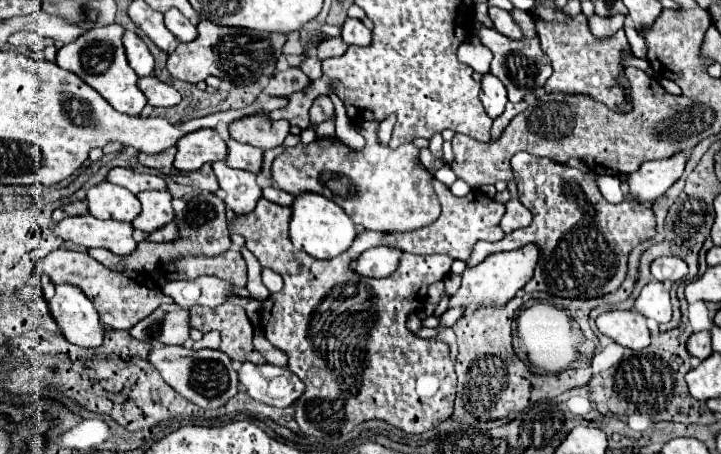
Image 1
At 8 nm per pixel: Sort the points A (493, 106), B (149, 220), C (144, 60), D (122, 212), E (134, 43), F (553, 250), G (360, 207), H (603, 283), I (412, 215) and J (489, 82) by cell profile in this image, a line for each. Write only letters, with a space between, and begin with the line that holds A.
A J
B
C E
D
F H
G I

